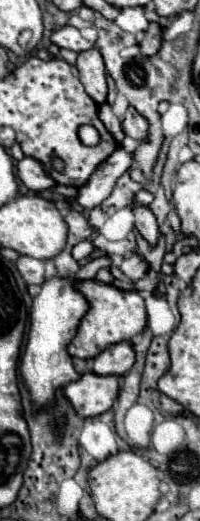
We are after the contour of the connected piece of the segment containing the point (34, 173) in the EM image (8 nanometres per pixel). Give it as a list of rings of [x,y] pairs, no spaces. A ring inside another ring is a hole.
[[[24,156],[24,158],[18,162],[16,170],[18,170],[18,178],[20,178],[30,190],[48,190],[48,188],[52,188],[52,186],[56,184],[52,178],[48,178],[48,176],[44,174],[42,164],[40,164],[38,160],[34,160],[34,158]]]

